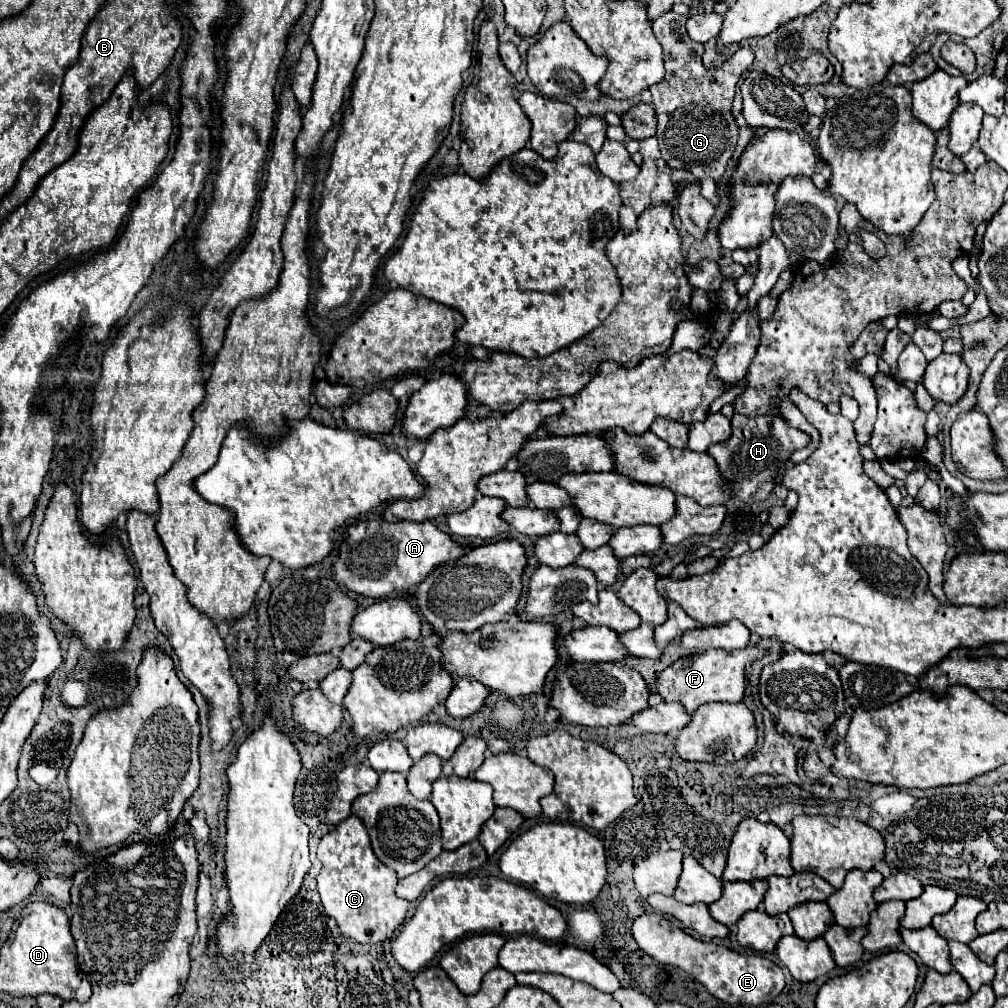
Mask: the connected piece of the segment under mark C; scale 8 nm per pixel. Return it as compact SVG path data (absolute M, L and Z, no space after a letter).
M356 816L342 820L336 830L328 832L318 844L318 858L322 870L318 874L318 894L328 916L338 922L344 936L362 942L376 944L394 936L396 928L406 920L408 900L396 896L396 874L386 868L372 852L368 832Z

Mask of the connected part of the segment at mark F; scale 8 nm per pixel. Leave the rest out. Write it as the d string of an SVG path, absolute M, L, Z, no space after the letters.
M758 646L744 650L708 650L676 660L656 680L656 692L664 702L680 702L688 714L706 702L740 702L744 696L744 670L746 664L762 658L766 652Z

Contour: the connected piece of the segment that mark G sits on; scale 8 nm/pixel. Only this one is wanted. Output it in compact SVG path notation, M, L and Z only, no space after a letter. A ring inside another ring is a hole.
M672 10L652 22L654 36L664 48L666 62L664 80L650 86L658 120L660 152L668 166L692 172L698 180L708 174L718 182L726 170L726 162L732 158L738 140L738 126L730 112L734 88L740 80L740 74L754 62L754 52L748 46L742 46L726 60L722 68L706 70L702 66L704 46L688 38L684 24L686 16L678 16ZM710 162L718 164L710 168Z

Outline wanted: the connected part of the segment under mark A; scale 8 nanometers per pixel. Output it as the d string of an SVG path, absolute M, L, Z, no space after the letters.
M366 520L366 522L356 522L350 524L344 536L344 542L340 544L338 558L332 564L332 574L334 580L362 596L370 598L384 598L394 590L408 590L416 584L420 584L430 570L434 570L438 564L448 562L448 560L458 560L462 558L464 548L456 544L446 532L438 530L432 522L386 522L386 520Z

